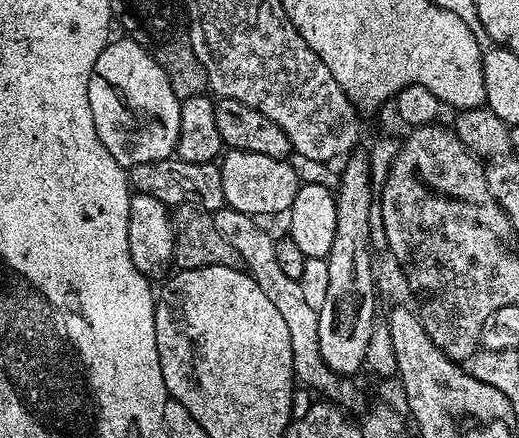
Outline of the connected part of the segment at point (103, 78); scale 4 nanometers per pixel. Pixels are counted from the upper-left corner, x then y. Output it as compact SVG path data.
M123 38L109 41L102 49L98 61L94 61L88 96L90 113L94 113L94 129L98 129L102 145L110 149L110 157L114 157L114 161L118 161L121 167L131 169L135 163L155 163L157 159L171 156L175 152L182 100L174 93L174 89L170 89L170 77L166 77L162 65L158 65L147 46L135 38Z

